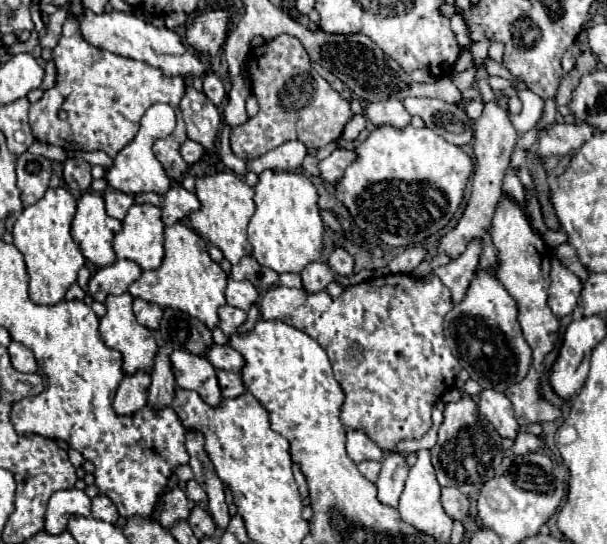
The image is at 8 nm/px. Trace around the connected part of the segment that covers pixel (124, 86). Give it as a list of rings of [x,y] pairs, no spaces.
[[[69,16],[63,24],[59,44],[53,48],[57,66],[57,84],[45,90],[43,98],[29,108],[29,124],[39,142],[55,144],[65,150],[103,150],[111,158],[123,150],[139,130],[139,120],[155,102],[165,102],[177,112],[177,128],[161,140],[155,140],[153,154],[163,164],[173,180],[185,176],[189,164],[183,160],[179,148],[185,136],[185,122],[179,112],[179,102],[185,94],[183,78],[165,78],[157,68],[145,62],[131,60],[87,44],[79,32],[79,20]]]

